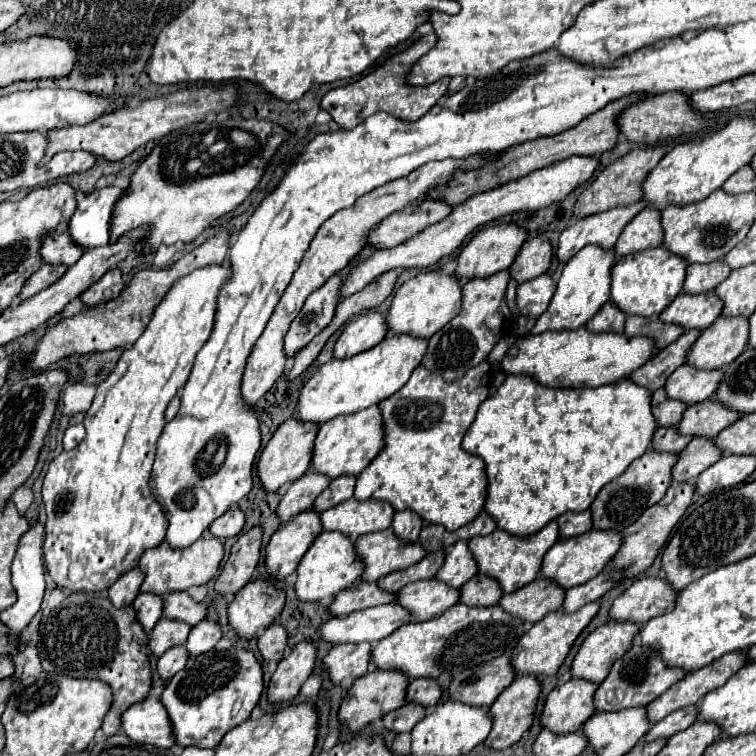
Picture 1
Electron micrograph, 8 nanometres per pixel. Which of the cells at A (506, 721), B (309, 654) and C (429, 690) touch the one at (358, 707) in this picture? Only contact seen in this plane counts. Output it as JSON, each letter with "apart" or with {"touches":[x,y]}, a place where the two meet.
{"A":"apart","B":"apart","C":{"touches":[406,690]}}

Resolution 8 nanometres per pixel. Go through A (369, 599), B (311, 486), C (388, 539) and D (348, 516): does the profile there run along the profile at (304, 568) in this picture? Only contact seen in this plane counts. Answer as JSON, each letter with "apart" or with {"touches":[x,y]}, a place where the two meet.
{"A":{"touches":[345,588]},"B":"apart","C":{"touches":[360,558]},"D":{"touches":[340,532]}}

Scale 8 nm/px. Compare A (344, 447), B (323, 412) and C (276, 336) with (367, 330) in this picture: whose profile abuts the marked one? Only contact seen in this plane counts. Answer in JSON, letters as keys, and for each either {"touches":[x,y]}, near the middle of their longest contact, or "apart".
{"A":"apart","B":{"touches":[361,351]},"C":"apart"}

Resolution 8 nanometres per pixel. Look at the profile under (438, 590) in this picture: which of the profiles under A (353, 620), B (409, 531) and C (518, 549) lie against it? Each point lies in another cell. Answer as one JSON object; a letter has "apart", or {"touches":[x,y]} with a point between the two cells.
{"A":{"touches":[406,609]},"B":"apart","C":"apart"}

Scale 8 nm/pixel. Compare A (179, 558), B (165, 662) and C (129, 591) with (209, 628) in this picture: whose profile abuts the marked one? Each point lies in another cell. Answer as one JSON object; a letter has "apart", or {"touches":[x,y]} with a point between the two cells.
{"A":"apart","B":{"touches":[187,650]},"C":"apart"}

